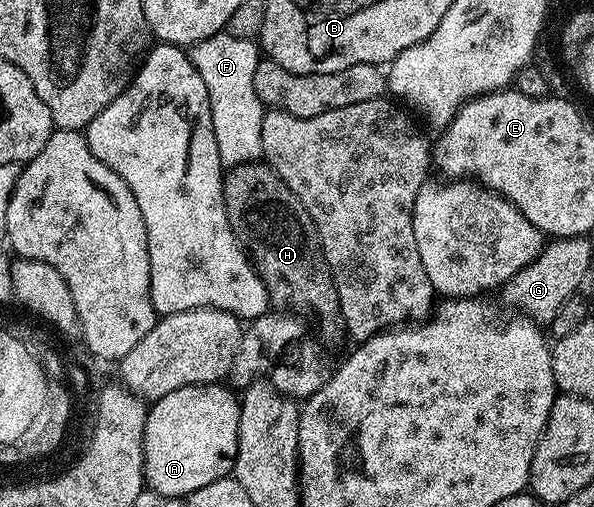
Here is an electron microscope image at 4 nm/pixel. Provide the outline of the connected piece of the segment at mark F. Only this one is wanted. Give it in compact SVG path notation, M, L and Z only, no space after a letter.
M225 32L214 34L208 40L200 40L189 47L190 59L200 72L200 80L204 80L204 88L208 88L208 100L212 112L212 132L216 132L216 152L220 152L223 167L229 168L257 162L262 158L262 141L260 128L264 107L256 96L256 88L252 85L252 76L256 76L256 64L260 61L260 46L255 39L241 39Z

